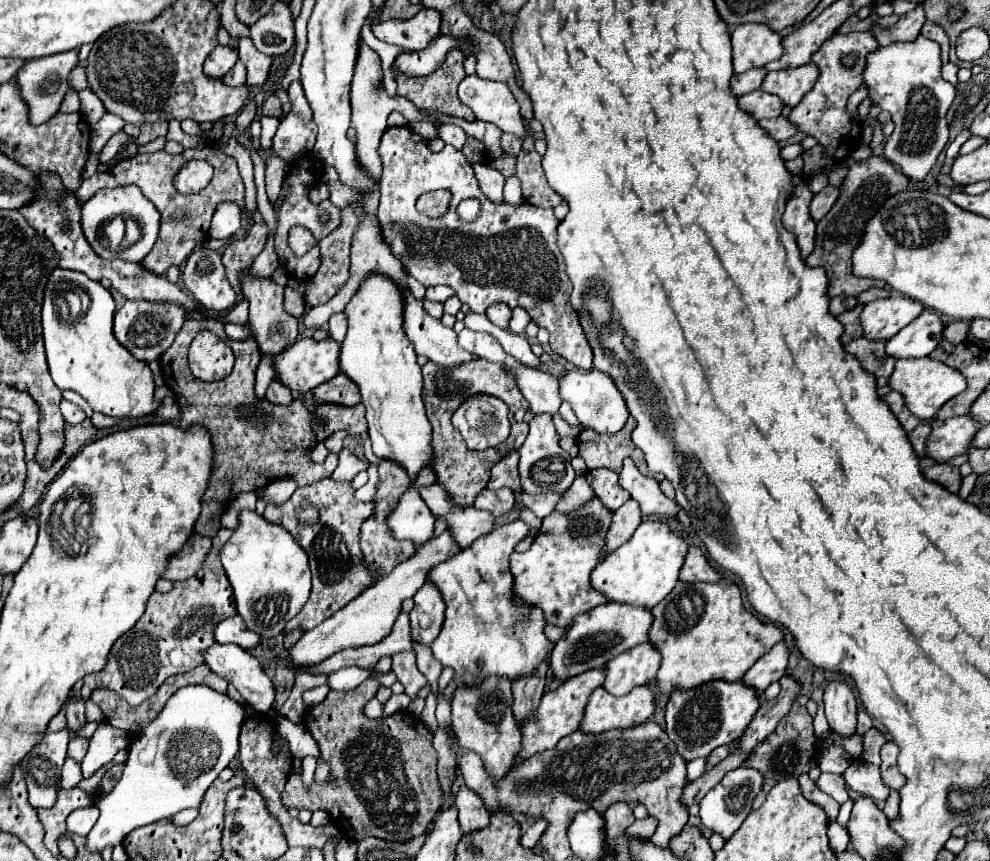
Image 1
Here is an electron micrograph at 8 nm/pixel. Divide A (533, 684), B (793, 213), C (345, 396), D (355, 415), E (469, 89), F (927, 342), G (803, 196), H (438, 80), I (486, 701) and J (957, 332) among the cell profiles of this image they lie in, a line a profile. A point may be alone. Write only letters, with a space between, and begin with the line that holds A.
A
B G
C
D
E
F
H
I
J

